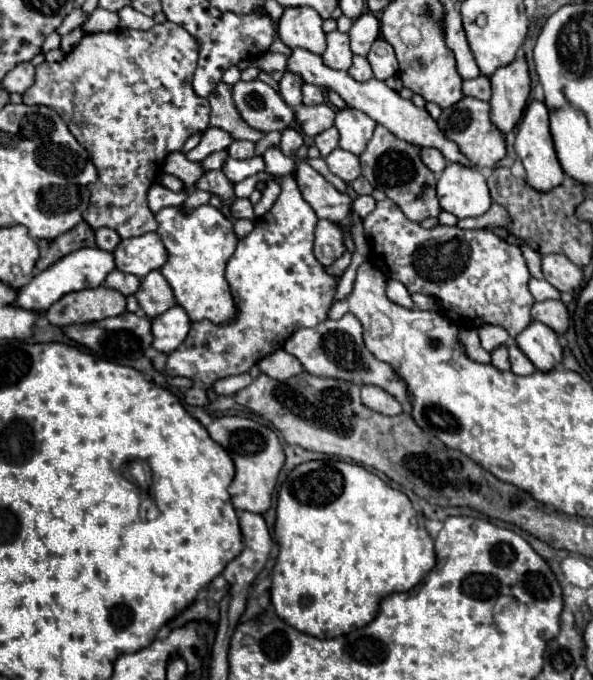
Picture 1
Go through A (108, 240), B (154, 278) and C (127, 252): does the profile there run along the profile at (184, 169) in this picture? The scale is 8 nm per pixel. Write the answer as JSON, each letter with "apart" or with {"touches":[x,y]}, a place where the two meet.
{"A":"apart","B":"apart","C":"apart"}

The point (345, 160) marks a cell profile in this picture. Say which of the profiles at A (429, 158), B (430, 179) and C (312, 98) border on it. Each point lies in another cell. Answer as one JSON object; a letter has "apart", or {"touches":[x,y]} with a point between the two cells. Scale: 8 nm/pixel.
{"A":"apart","B":{"touches":[360,166]},"C":"apart"}

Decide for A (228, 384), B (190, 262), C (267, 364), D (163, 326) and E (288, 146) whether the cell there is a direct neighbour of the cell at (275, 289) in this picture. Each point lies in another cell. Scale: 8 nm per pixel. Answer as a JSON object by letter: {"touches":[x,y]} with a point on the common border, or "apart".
{"A":{"touches":[229,376]},"B":{"touches":[230,291]},"C":{"touches":[269,354]},"D":{"touches":[183,339]},"E":"apart"}

